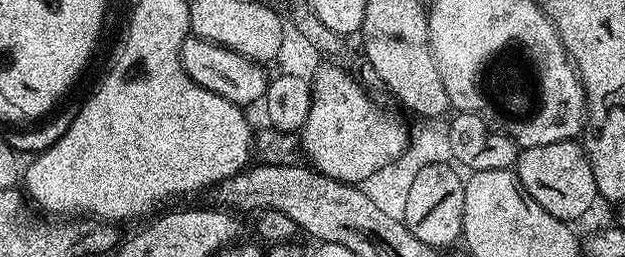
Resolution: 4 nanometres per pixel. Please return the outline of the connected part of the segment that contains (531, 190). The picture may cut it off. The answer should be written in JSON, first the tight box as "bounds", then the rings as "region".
{"bounds":[516,139,600,221],"region":[[[573,139],[519,150],[516,174],[532,201],[536,201],[540,209],[552,213],[552,217],[563,221],[584,218],[593,209],[594,202],[600,199],[586,148]]]}

